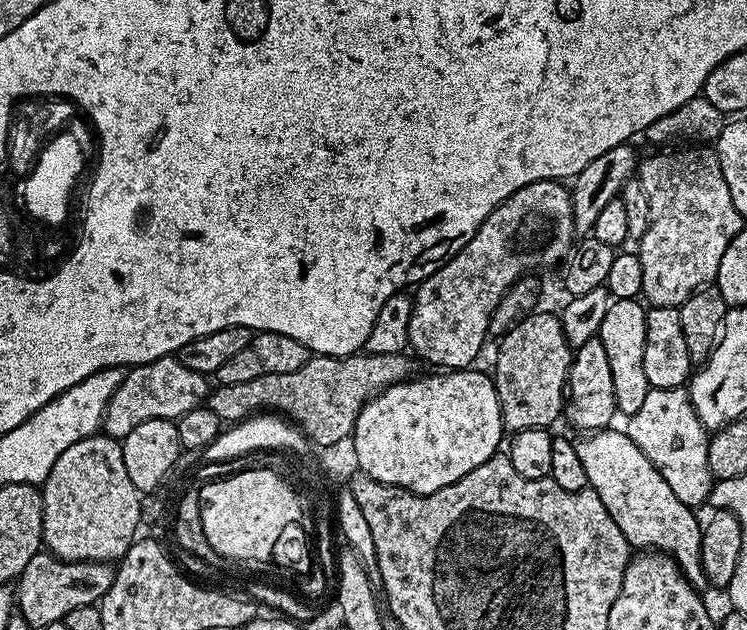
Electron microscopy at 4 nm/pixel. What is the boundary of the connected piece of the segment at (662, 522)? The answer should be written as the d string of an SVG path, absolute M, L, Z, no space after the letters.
M609 426L603 430L597 430L585 435L585 440L575 441L578 458L582 461L582 467L586 469L588 487L593 488L602 498L602 506L610 510L610 518L618 522L618 530L626 534L626 542L636 550L659 550L663 555L672 557L675 560L688 583L693 586L700 586L705 583L704 571L702 570L702 527L701 517L696 517L697 513L675 496L674 490L666 486L666 478L658 474L654 462L634 446L634 442L628 436L627 431L615 432L615 427Z

